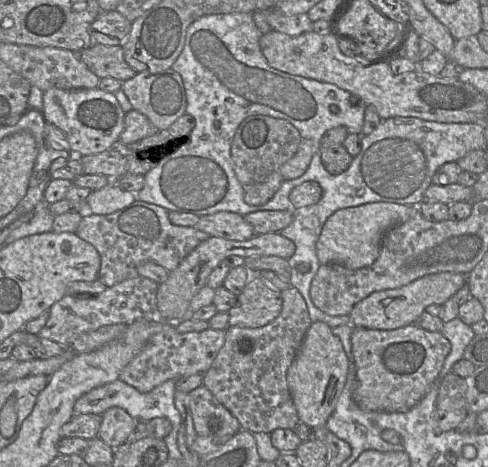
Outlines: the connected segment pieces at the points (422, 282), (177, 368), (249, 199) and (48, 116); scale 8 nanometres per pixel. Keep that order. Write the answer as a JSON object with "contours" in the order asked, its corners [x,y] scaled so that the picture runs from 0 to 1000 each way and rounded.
{"contours":[[[[902,582],[873,589],[818,617],[764,625],[723,657],[715,672],[717,696],[754,704],[805,707],[844,694],[873,657],[887,651],[908,653],[957,606],[955,591],[936,582]]],[[[338,694],[330,709],[318,713],[295,741],[248,794],[244,814],[264,822],[289,842],[303,842],[342,814],[363,814],[373,807],[418,801],[432,786],[463,726],[463,707],[436,707],[426,702],[412,711],[367,713],[359,694]]],[[[549,246],[510,248],[490,268],[473,308],[473,338],[506,437],[539,439],[564,418],[582,388],[574,362],[607,330],[617,298],[596,263]]],[[[203,188],[88,195],[86,244],[94,261],[123,276],[152,334],[201,330],[242,308],[256,244],[234,199]]]]}

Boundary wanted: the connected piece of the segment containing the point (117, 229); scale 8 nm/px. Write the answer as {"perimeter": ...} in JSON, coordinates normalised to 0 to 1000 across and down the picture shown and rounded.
{"perimeter":[[[277,428],[266,439],[223,460],[170,463],[154,501],[199,535],[207,555],[201,600],[219,617],[285,591],[283,572],[297,561],[314,559],[350,582],[395,533],[430,507],[398,486],[355,480],[346,469],[346,452],[330,441],[287,428]]]}

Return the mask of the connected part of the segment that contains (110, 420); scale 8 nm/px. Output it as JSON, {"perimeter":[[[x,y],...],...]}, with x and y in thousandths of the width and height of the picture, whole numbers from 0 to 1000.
{"perimeter":[[[221,874],[207,889],[207,910],[201,938],[238,961],[256,946],[277,912],[277,899],[250,874]]]}

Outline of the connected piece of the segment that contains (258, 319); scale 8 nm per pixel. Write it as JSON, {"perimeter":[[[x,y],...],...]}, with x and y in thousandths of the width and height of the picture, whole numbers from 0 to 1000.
{"perimeter":[[[516,587],[486,634],[486,649],[465,670],[471,698],[531,702],[557,690],[576,668],[572,621],[553,612],[529,587]]]}

